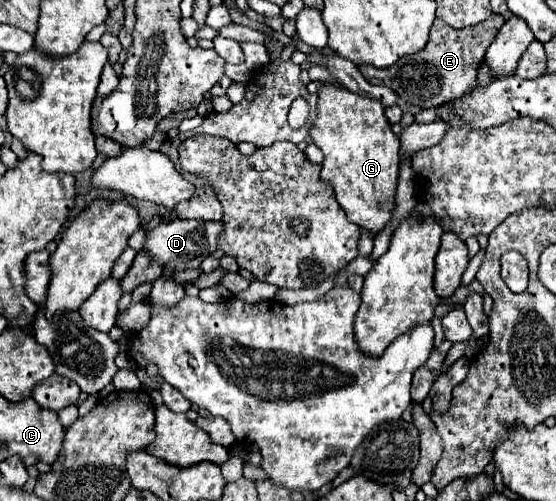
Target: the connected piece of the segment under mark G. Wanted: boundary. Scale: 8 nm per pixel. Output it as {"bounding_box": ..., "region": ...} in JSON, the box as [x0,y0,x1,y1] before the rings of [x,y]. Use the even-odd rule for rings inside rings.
{"bounding_box":[310,82,400,234],"region":[[[322,82],[318,90],[318,116],[310,128],[310,138],[324,154],[322,178],[334,188],[346,216],[378,234],[392,218],[390,210],[394,206],[400,166],[400,140],[384,116],[384,104]]]}

